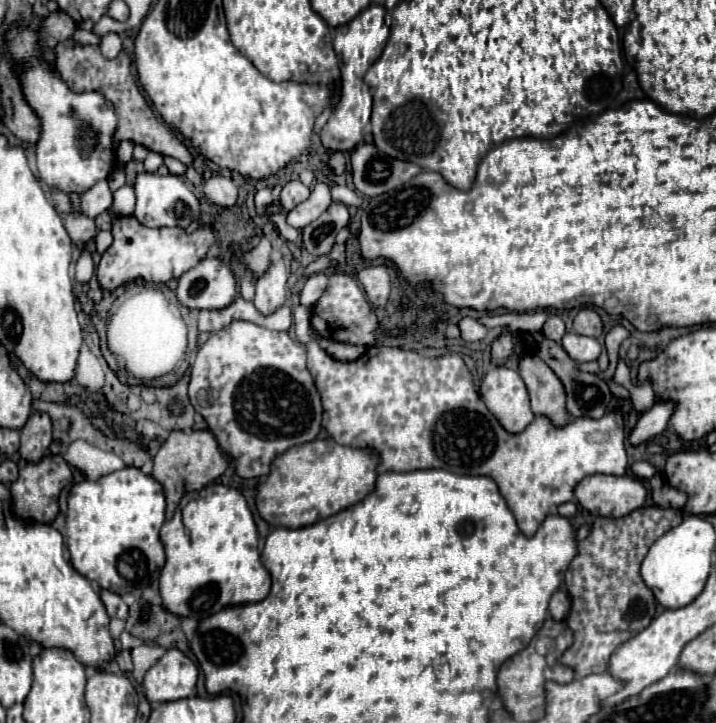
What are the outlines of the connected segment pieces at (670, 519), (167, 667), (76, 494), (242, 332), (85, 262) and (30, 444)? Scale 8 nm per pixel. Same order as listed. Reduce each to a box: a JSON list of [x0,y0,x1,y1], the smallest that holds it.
[[560,506,682,676],[144,650,198,702],[66,468,166,596],[190,320,322,478],[76,250,94,284],[20,414,52,462]]

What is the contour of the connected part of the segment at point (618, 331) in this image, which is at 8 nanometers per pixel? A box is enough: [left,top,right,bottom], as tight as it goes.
[599,325,630,380]

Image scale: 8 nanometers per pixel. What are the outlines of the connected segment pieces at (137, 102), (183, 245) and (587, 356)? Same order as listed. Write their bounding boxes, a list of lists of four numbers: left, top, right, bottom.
[[54,40,192,166],[96,216,216,290],[562,334,602,362]]

